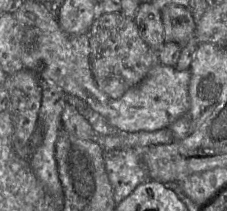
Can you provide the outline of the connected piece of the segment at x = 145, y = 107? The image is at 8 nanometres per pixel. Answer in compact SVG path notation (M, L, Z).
M159 62L143 80L131 87L121 98L110 99L109 105L115 116L107 119L109 125L128 133L154 132L168 128L189 109L189 82L190 69L179 71Z

